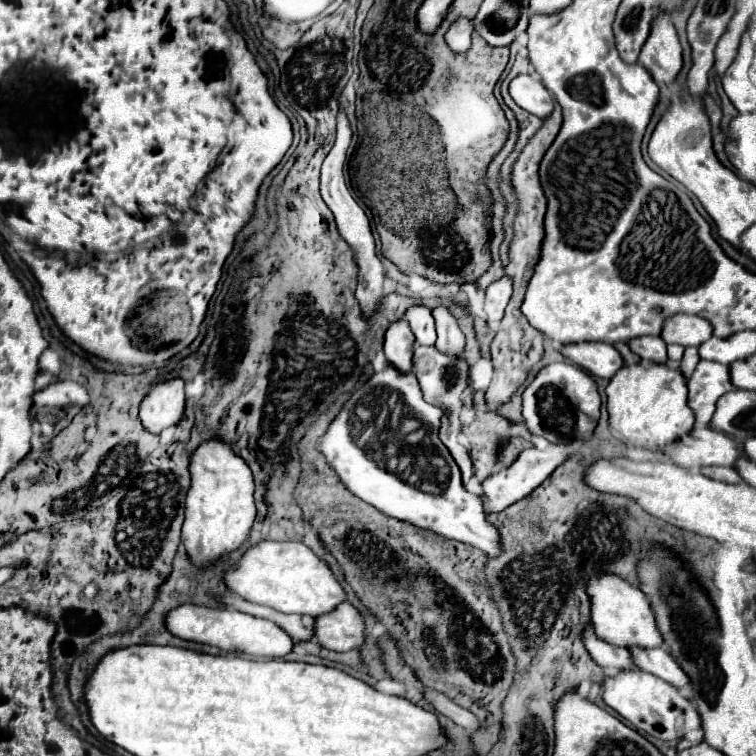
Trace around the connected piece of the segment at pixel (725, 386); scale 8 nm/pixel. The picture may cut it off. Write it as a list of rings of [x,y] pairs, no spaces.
[[[699,361],[689,379],[689,407],[695,413],[695,425],[709,425],[717,399],[735,389],[729,381],[729,367],[713,361]]]

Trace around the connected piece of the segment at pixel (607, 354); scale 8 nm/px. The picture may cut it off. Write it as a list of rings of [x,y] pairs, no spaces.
[[[571,343],[559,345],[557,351],[571,359],[577,367],[603,379],[613,377],[615,371],[623,367],[621,355],[609,343]]]

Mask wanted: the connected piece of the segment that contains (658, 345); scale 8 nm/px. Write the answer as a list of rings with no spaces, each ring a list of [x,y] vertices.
[[[635,337],[633,341],[627,343],[629,349],[639,355],[643,361],[653,361],[653,363],[667,363],[667,351],[665,351],[665,341],[661,337]]]

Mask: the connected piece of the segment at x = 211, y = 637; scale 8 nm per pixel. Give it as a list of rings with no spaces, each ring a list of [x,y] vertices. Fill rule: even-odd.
[[[179,605],[165,613],[165,625],[175,637],[185,641],[205,643],[219,647],[227,653],[243,653],[253,657],[285,657],[293,649],[291,637],[279,629],[273,621],[259,619],[235,609],[215,609],[215,607],[199,607],[199,605]]]

